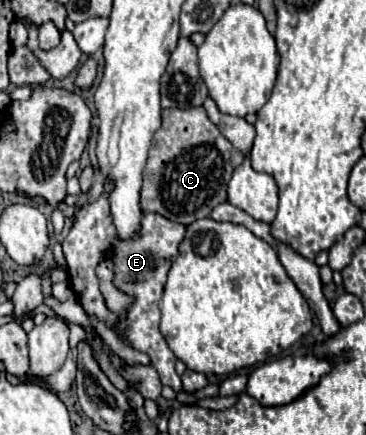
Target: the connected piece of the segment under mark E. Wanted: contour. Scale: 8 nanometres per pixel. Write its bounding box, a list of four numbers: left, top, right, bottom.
[64,181,186,393]

